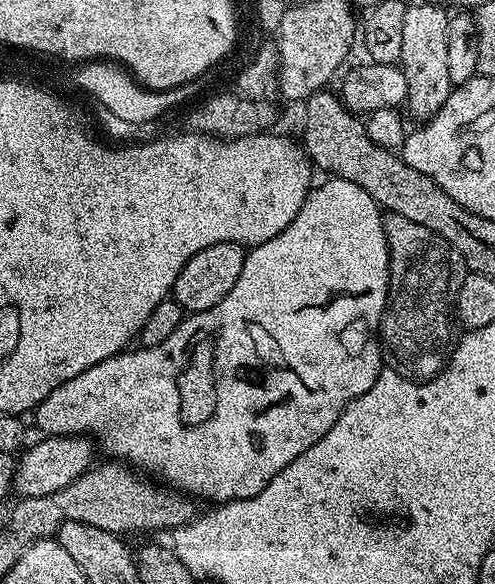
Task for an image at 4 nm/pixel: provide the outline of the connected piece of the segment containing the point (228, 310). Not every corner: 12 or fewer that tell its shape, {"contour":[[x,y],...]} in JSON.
{"contour":[[339,177],[216,307],[38,405],[255,497],[384,368],[383,210]]}

